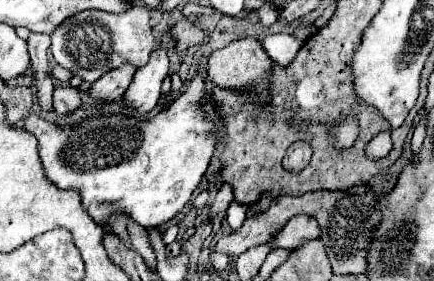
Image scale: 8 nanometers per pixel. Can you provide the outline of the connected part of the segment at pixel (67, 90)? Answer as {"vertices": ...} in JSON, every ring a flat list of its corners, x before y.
{"vertices":[[56,87,54,89,54,111,58,115,68,115,80,107,80,95,74,87]]}

